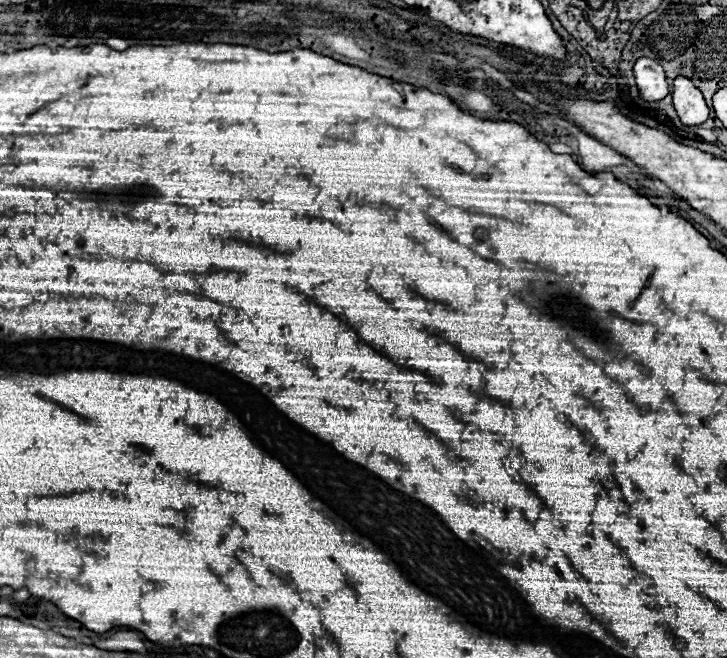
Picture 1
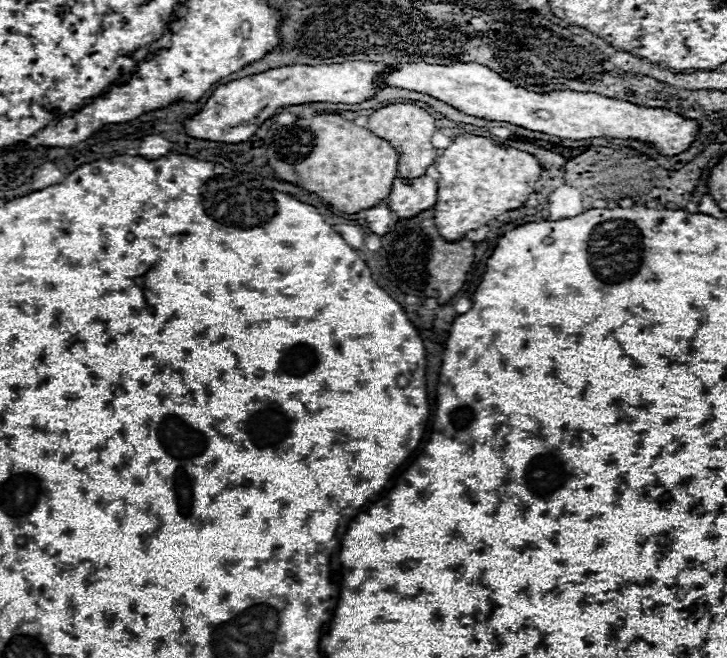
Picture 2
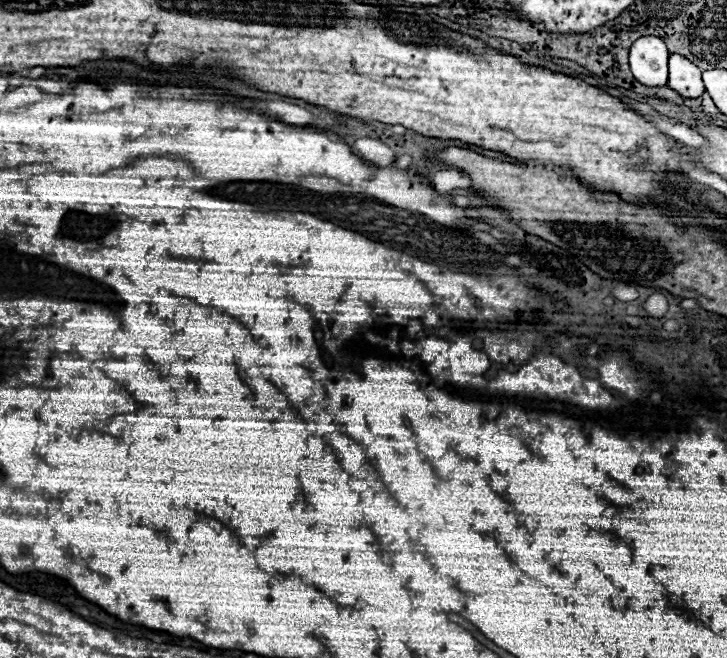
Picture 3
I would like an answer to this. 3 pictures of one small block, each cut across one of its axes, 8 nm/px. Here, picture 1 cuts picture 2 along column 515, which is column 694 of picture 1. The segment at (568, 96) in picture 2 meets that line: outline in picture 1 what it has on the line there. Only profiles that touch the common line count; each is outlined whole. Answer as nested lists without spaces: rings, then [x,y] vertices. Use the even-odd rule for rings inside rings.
[[[684,76],[676,78],[672,84],[672,96],[674,96],[674,108],[686,126],[702,124],[708,118],[710,108],[702,92],[692,84],[690,78]]]

